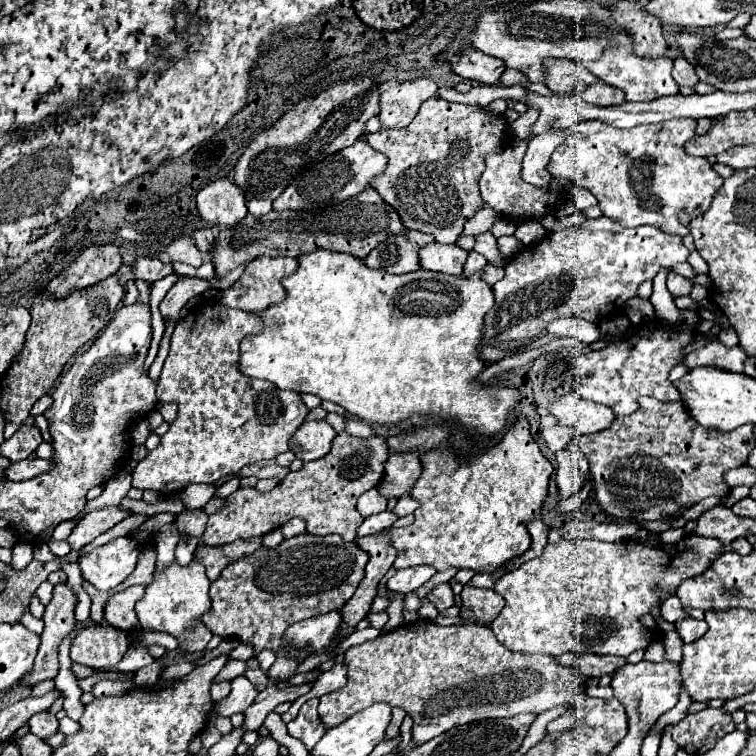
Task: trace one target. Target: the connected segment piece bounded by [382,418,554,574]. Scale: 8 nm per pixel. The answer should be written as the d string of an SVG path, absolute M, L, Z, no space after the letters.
M520 418L516 426L506 430L502 440L494 446L470 454L470 458L458 458L450 450L434 450L422 454L422 476L412 488L412 498L420 502L416 508L414 524L406 528L386 528L384 536L398 550L396 568L410 568L418 564L428 564L438 572L448 568L468 568L478 574L494 574L510 560L522 556L530 548L528 524L540 516L542 502L548 492L548 480L554 472L552 464L542 456L538 444L530 436L528 422Z

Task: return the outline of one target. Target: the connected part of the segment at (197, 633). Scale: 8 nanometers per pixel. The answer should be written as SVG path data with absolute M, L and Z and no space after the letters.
M192 560L188 566L178 566L176 562L172 562L170 568L166 568L162 574L154 574L154 582L146 588L144 598L136 602L136 614L142 628L172 634L174 638L178 638L178 652L182 654L204 652L208 642L212 640L212 632L200 620L208 612L208 608L212 608L208 588L210 580L200 562Z

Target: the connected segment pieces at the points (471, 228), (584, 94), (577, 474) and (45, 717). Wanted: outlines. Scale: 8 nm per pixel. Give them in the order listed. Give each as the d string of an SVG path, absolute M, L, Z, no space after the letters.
M484 206L484 210L478 210L478 212L464 224L462 236L464 236L464 234L466 234L466 236L468 236L468 234L478 236L478 234L482 234L482 232L488 232L496 220L498 220L496 210Z
M596 82L596 84L588 86L588 90L582 90L578 96L584 102L596 104L596 106L618 106L618 104L626 102L626 96L620 90L604 84L604 82Z
M562 448L560 452L556 452L556 462L558 462L556 484L560 496L570 498L580 490L584 478L588 476L588 458L582 452Z
M44 712L44 714L34 714L30 720L30 732L36 734L38 738L50 738L52 734L58 732L58 718L50 712Z

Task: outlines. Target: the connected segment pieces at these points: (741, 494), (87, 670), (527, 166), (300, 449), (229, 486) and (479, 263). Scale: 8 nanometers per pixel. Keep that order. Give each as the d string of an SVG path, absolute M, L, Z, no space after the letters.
M738 486L736 489L732 489L730 498L722 506L731 508L738 500L748 497L749 492L750 487L748 486Z
M72 662L72 672L74 672L74 676L76 676L78 680L82 680L82 678L88 678L88 676L94 676L94 674L104 674L104 672L98 672L96 668L82 666L82 664L78 664L78 662Z
M552 128L548 132L536 134L528 142L528 150L522 162L522 178L524 182L536 184L536 186L546 186L552 176L546 172L546 164L552 156L552 152L564 142L568 136L568 130L564 128Z
M304 422L290 438L290 450L296 454L296 458L312 462L324 458L330 452L334 438L336 430L328 422Z
M232 478L231 480L224 483L220 488L218 488L214 496L227 498L230 494L236 491L239 487L240 487L240 479Z
M470 252L470 256L468 256L468 262L466 262L466 270L464 270L464 276L474 276L476 272L480 272L484 266L488 264L488 260L482 256L482 254L478 254L478 252Z

